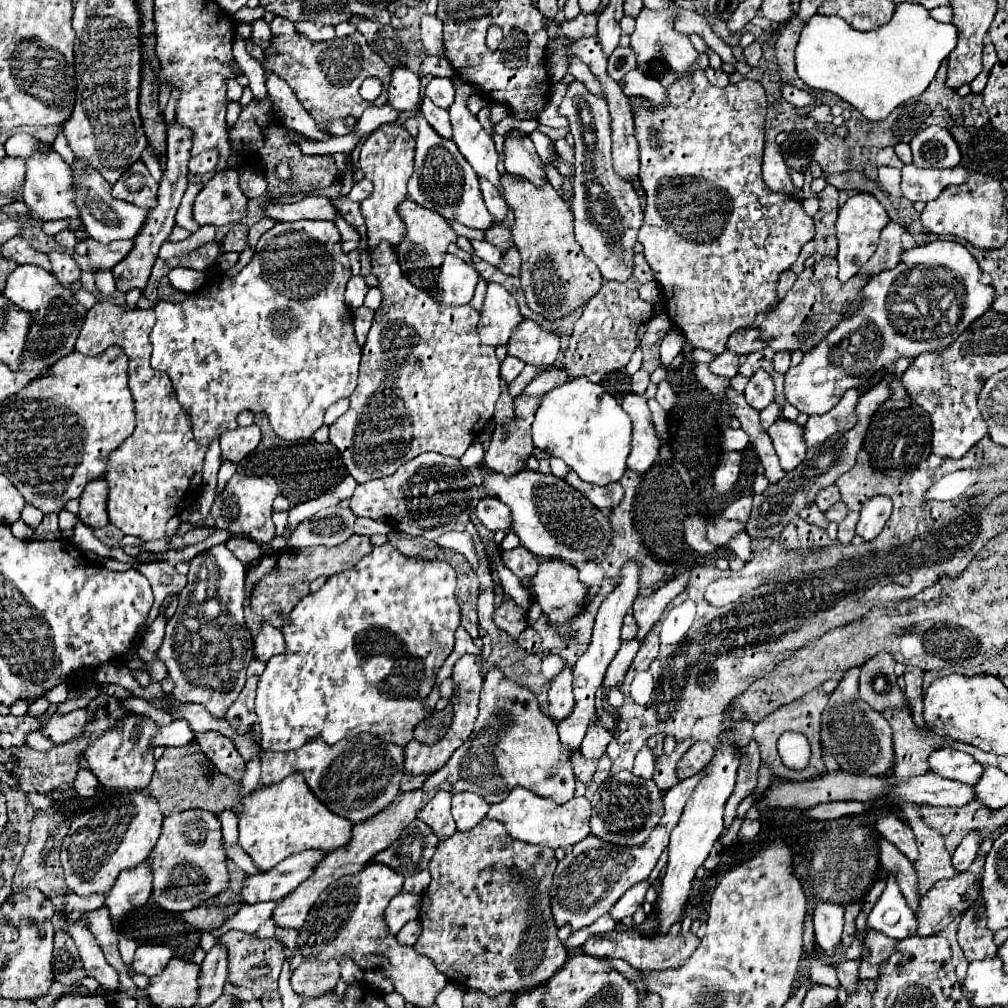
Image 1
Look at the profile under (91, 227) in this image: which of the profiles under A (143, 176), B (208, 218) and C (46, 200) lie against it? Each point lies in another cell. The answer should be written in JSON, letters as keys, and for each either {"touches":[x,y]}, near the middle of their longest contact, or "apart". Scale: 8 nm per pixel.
{"A":{"touches":[126,201]},"B":"apart","C":{"touches":[74,199]}}

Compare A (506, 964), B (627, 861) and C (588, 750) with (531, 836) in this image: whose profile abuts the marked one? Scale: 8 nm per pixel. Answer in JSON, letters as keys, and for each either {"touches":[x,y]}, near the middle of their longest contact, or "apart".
{"A":{"touches":[517,838]},"B":{"touches":[579,840]},"C":"apart"}

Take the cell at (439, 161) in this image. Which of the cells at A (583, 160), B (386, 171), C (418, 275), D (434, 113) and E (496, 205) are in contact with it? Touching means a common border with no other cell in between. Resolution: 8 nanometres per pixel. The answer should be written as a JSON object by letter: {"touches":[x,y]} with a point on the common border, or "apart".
{"A":"apart","B":{"touches":[414,168]},"C":{"touches":[428,208]},"D":{"touches":[431,127]},"E":{"touches":[484,202]}}

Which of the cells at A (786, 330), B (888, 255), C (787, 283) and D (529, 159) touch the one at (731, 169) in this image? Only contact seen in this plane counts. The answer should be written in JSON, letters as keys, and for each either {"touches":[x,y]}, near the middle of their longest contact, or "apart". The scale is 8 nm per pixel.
{"A":{"touches":[772,307]},"B":"apart","C":{"touches":[777,284]},"D":"apart"}

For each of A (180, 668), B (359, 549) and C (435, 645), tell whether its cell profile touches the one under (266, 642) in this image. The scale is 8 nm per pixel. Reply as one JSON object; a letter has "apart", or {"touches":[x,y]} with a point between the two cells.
{"A":{"touches":[253,647]},"B":{"touches":[270,624]},"C":{"touches":[284,649]}}

